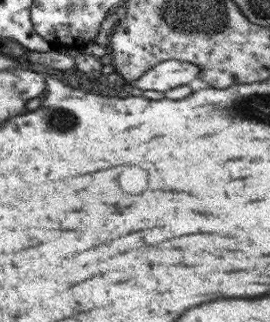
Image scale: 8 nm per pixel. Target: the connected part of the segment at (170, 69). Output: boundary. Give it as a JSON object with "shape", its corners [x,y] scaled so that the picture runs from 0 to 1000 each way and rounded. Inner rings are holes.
{"shape":[[[615,186],[530,227],[530,236],[489,261],[526,283],[589,280],[589,286],[619,286],[633,273],[700,261],[707,248],[737,242],[741,230],[744,211],[730,199],[663,186]]]}

